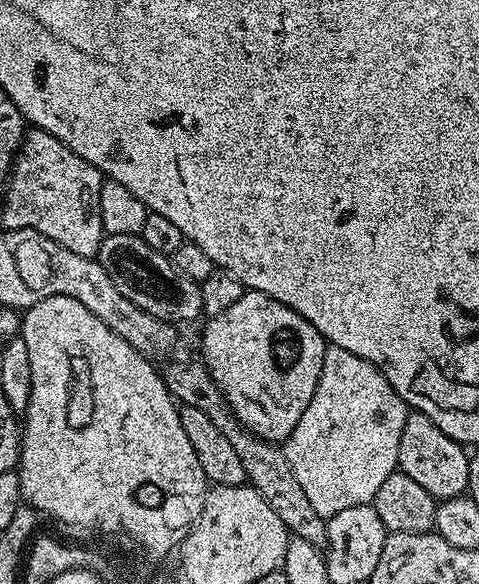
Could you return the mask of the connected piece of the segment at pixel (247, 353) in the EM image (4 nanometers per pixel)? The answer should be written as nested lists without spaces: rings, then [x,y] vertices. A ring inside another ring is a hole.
[[[249,289],[243,290],[240,301],[224,309],[224,313],[209,316],[205,323],[200,359],[205,363],[212,381],[218,383],[232,413],[261,439],[277,444],[289,439],[300,417],[304,417],[304,409],[308,409],[308,401],[312,401],[312,393],[316,393],[316,385],[320,381],[320,369],[328,346],[321,333],[280,301]]]

